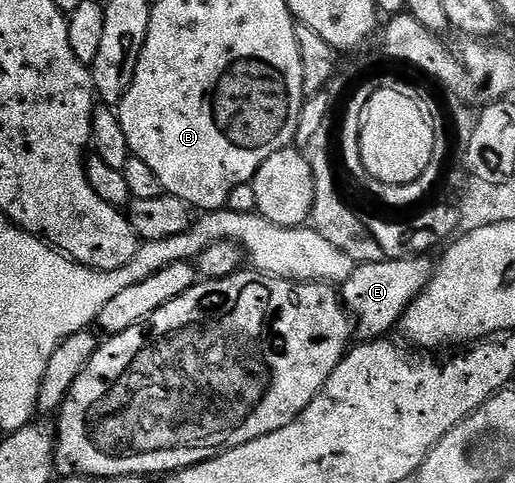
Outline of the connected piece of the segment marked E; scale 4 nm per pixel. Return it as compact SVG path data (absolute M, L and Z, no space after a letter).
M429 256L410 257L408 260L383 259L370 264L357 264L340 287L343 305L356 322L356 333L362 339L382 339L390 328L401 322L408 306L422 293L435 271Z

